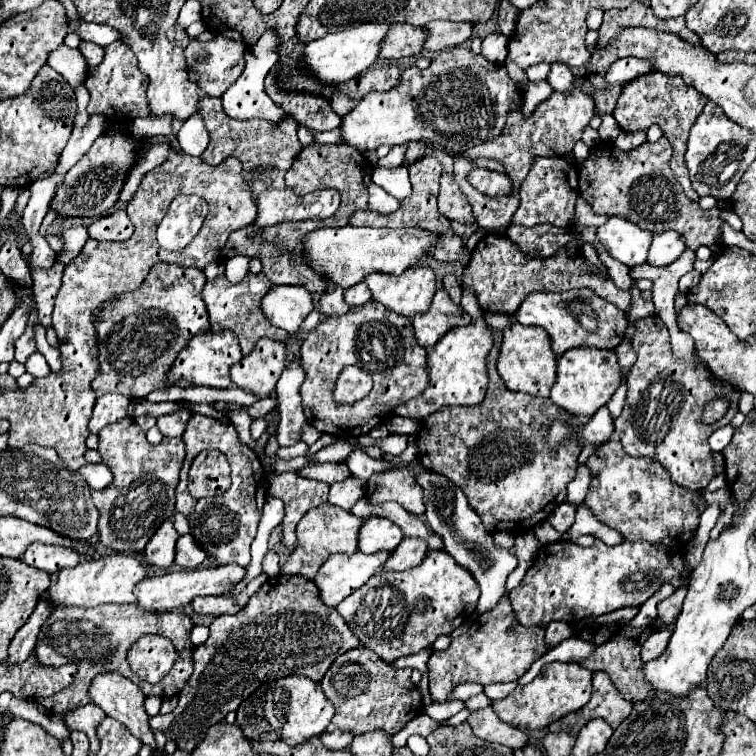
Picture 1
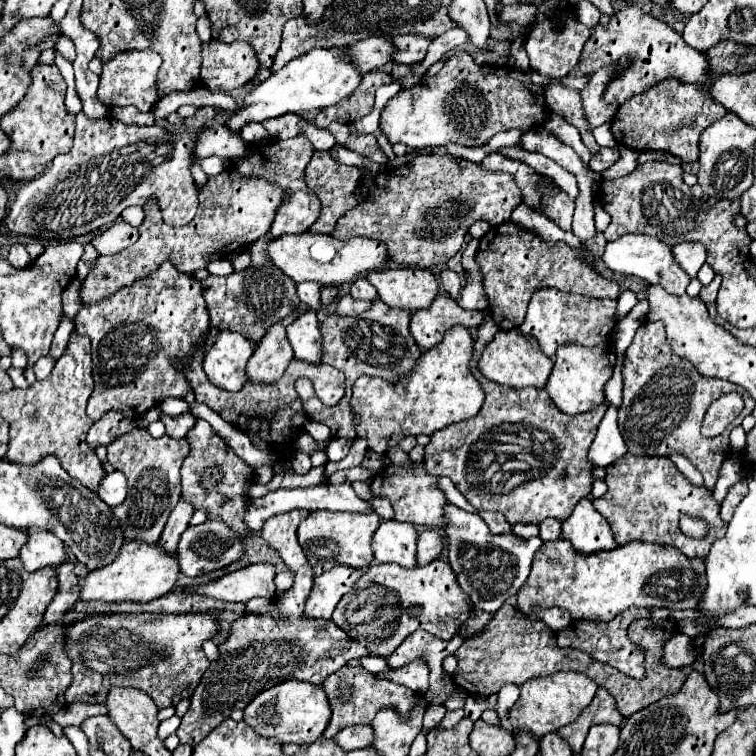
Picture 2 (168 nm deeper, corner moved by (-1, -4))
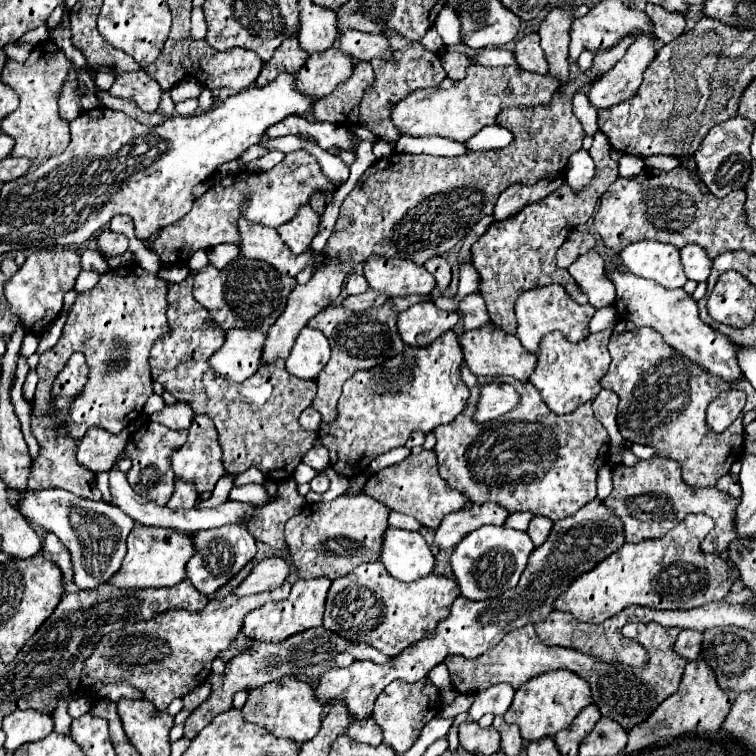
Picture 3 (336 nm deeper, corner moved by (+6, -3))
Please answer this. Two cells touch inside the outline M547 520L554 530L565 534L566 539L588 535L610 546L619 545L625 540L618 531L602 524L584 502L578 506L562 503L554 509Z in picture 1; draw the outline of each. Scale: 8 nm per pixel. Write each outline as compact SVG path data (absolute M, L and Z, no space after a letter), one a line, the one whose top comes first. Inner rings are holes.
M565 502L562 503L562 505L558 505L547 520L554 530L566 534L566 531L570 529L570 526L573 525L575 521L575 514L576 506Z
M584 502L576 506L575 521L566 531L565 536L566 539L575 539L583 535L591 536L595 540L602 541L610 546L619 545L625 540L618 531L602 524L602 521L596 518Z

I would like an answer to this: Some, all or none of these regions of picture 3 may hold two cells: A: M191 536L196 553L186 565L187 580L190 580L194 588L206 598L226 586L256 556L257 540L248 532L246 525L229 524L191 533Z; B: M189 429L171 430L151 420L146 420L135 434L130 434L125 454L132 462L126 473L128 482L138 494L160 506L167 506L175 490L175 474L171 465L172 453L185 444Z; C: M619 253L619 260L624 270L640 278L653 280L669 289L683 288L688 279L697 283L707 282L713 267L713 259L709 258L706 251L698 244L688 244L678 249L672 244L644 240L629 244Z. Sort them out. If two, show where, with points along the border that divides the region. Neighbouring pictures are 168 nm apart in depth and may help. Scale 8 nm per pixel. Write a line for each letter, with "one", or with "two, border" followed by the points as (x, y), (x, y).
A: one
B: one
C: two, border (680, 249), (681, 266), (684, 274), (689, 278)

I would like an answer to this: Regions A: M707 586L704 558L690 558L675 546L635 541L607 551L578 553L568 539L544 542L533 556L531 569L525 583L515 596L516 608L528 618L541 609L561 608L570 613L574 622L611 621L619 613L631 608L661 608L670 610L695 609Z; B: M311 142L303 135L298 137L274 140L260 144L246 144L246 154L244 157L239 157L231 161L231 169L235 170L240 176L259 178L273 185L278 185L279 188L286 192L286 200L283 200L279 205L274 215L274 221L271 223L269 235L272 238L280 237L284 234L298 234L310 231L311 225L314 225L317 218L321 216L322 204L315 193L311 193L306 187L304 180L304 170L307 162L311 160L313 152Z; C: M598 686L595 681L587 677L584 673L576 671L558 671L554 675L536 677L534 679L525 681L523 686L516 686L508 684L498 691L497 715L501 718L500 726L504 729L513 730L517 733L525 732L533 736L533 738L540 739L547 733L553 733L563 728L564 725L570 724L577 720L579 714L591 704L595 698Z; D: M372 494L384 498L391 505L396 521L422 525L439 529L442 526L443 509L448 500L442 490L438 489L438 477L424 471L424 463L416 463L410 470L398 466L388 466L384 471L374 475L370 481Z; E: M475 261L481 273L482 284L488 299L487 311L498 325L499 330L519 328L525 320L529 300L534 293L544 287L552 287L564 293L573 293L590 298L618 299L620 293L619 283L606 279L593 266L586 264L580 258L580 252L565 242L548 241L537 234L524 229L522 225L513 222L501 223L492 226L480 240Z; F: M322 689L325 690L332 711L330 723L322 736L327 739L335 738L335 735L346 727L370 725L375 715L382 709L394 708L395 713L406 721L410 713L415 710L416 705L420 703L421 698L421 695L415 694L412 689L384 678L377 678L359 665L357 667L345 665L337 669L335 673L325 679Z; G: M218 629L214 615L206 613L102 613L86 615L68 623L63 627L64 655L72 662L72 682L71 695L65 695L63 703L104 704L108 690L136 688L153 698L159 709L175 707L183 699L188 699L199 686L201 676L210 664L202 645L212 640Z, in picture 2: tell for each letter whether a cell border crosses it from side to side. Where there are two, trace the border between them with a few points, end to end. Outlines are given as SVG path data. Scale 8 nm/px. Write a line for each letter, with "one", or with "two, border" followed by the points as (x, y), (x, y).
A: one
B: one
C: two, border (519, 687), (519, 696), (504, 718), (512, 729)
D: one
E: one
F: one
G: one

